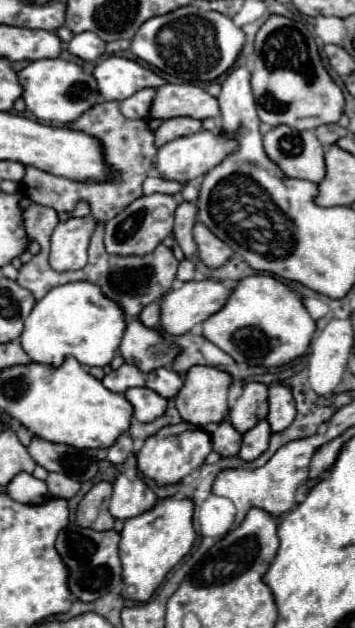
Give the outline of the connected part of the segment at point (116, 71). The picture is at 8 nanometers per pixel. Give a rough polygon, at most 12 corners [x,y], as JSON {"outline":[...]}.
{"outline":[[120,56],[94,68],[104,100],[126,100],[166,84],[150,68]]}

